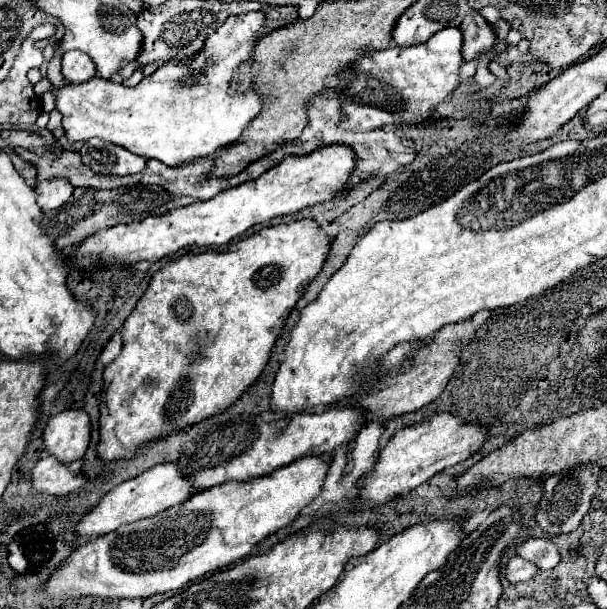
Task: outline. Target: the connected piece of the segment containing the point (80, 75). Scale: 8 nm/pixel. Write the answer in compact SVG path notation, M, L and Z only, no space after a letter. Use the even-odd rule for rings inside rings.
M66 51L62 57L62 75L72 83L82 83L96 75L96 65L86 53Z

